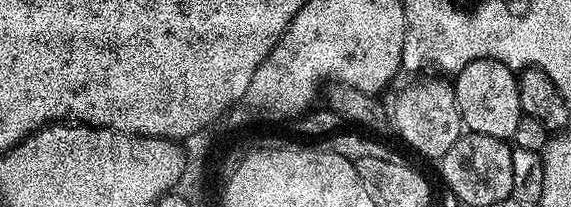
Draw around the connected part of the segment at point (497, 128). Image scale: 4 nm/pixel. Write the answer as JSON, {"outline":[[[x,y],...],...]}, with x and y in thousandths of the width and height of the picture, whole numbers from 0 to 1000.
{"outline":[[[839,280],[797,362],[799,536],[814,633],[844,657],[895,671],[907,580],[914,565],[911,522],[911,401],[905,362],[886,309],[867,280]]]}

